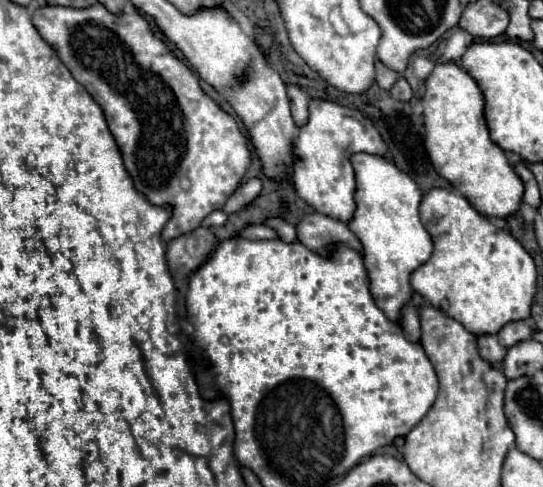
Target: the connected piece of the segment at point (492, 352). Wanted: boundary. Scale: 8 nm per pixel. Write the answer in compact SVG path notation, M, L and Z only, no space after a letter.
M483 335L477 339L479 343L479 355L483 361L491 363L493 367L501 367L505 355L507 355L507 349L499 345L497 341L497 335Z

